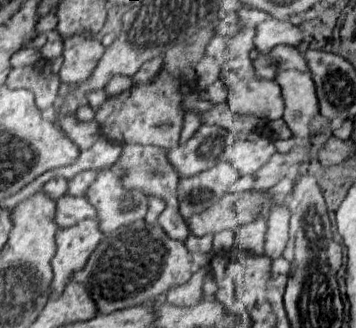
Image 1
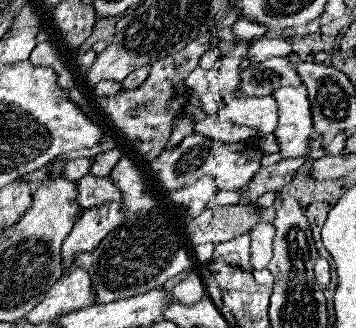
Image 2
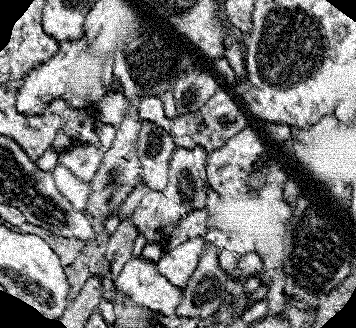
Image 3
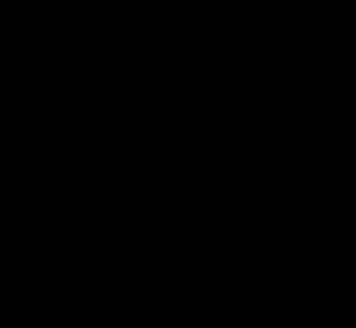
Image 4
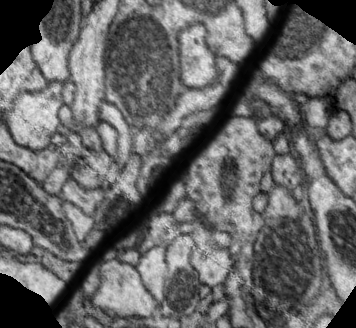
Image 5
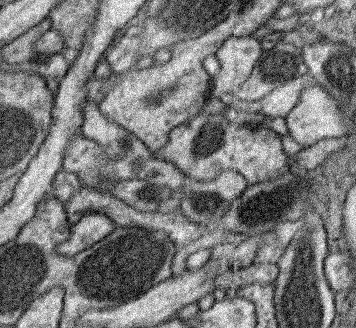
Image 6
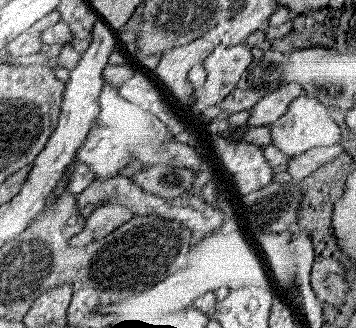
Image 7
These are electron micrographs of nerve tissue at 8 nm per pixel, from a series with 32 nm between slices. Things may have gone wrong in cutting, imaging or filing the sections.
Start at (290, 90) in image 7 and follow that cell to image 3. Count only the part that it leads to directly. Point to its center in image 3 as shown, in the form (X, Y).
(178, 265)

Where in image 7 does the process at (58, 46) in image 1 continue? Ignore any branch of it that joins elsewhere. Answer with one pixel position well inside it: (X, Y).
(59, 34)

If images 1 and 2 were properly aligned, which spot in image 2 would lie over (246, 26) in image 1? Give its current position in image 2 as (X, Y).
(237, 42)

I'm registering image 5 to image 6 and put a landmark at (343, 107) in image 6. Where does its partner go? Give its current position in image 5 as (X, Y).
(115, 323)

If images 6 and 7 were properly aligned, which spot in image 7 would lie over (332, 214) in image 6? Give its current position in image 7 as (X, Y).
(318, 224)

